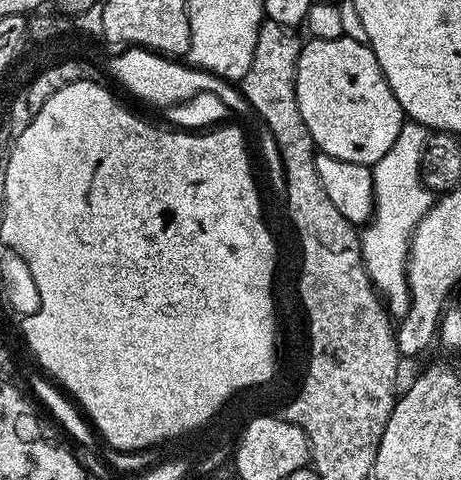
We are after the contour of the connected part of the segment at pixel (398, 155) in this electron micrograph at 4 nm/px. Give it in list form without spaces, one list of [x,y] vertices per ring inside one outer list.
[[[406,122],[398,139],[377,164],[371,165],[374,178],[374,210],[360,232],[360,249],[372,285],[380,293],[389,313],[403,318],[408,312],[408,249],[418,222],[432,209],[434,194],[422,182],[420,163],[430,135],[423,124]]]

